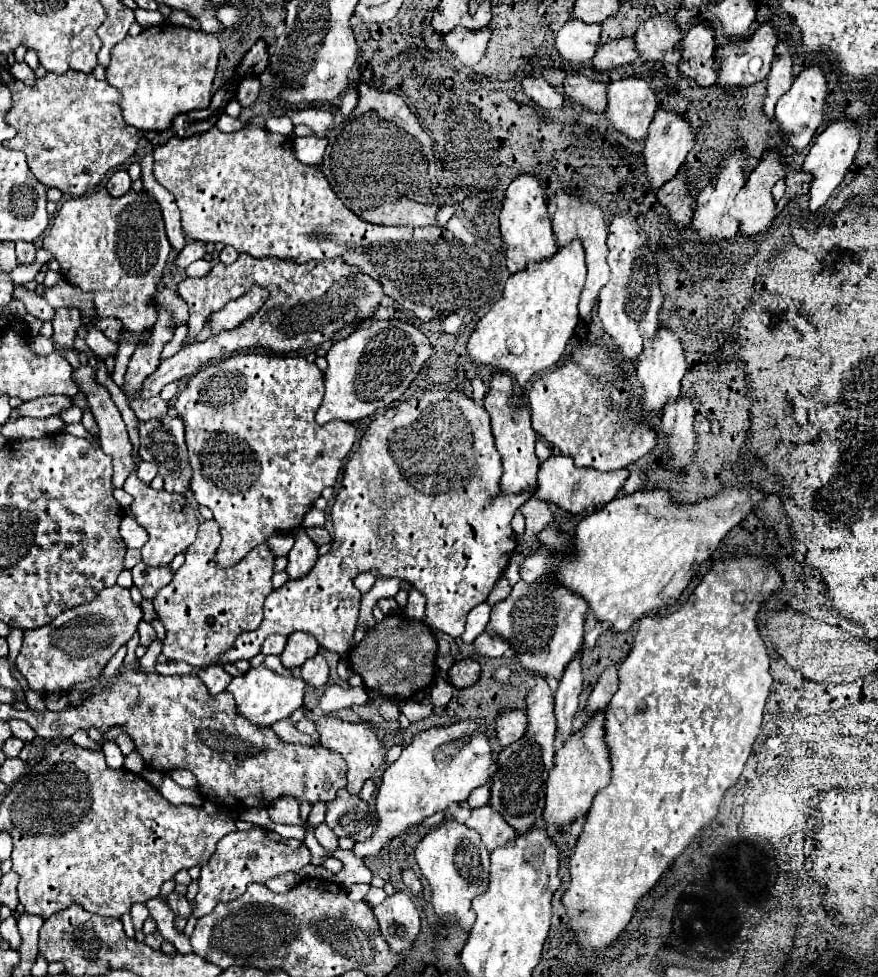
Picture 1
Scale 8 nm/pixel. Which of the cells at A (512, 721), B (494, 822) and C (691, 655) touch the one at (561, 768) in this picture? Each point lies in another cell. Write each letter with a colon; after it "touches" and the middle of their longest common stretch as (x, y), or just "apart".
A: apart
B: apart
C: touches (609, 759)

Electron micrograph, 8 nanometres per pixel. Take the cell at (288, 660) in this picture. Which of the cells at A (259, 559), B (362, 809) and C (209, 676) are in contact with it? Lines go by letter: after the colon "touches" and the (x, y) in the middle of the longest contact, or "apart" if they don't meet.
A: apart
B: apart
C: apart

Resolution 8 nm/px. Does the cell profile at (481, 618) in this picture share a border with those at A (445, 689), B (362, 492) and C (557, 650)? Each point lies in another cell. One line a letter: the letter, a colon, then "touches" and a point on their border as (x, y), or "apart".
A: apart
B: touches (467, 616)
C: touches (489, 618)

